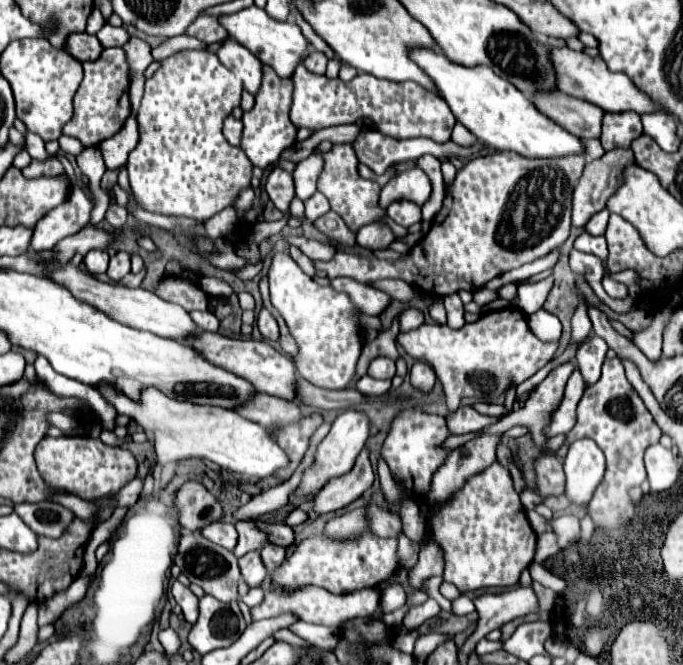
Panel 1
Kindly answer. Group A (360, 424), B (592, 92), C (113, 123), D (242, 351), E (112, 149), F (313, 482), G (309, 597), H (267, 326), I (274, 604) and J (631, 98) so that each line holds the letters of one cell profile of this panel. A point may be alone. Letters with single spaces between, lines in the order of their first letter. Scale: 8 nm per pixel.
A F
B J
C
D
E
G I
H

